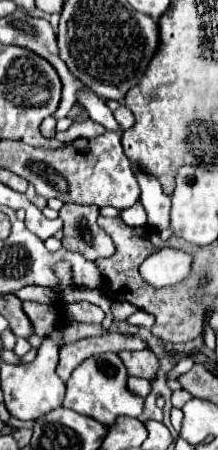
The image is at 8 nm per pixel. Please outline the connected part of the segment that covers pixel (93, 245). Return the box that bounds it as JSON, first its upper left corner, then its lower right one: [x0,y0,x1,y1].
[58,204,114,260]

